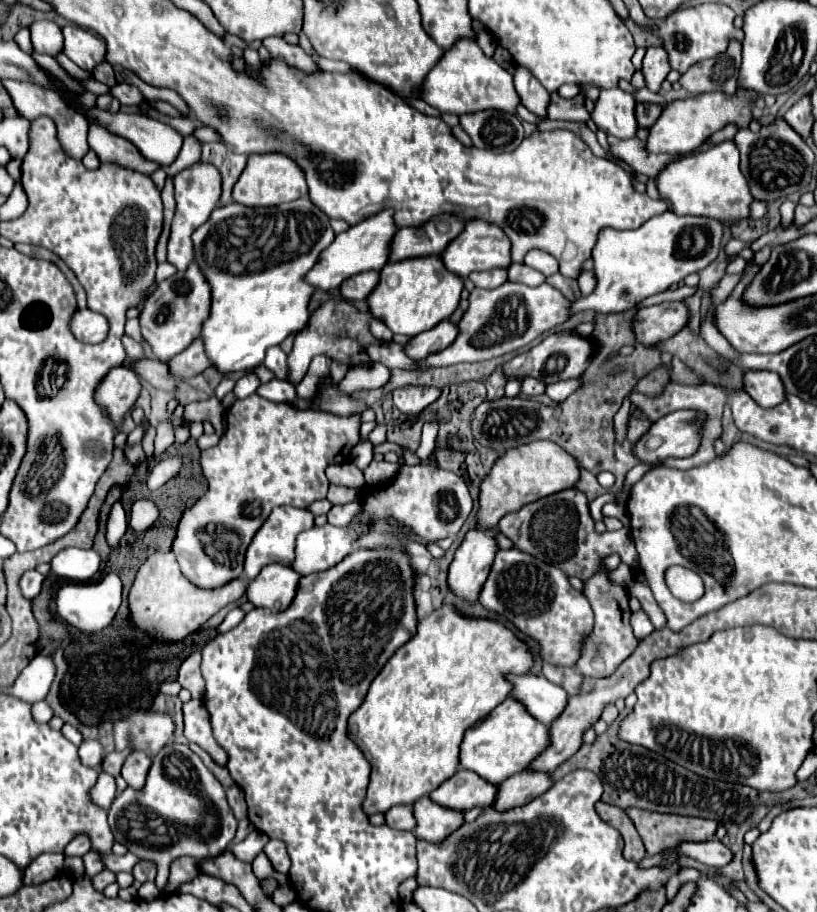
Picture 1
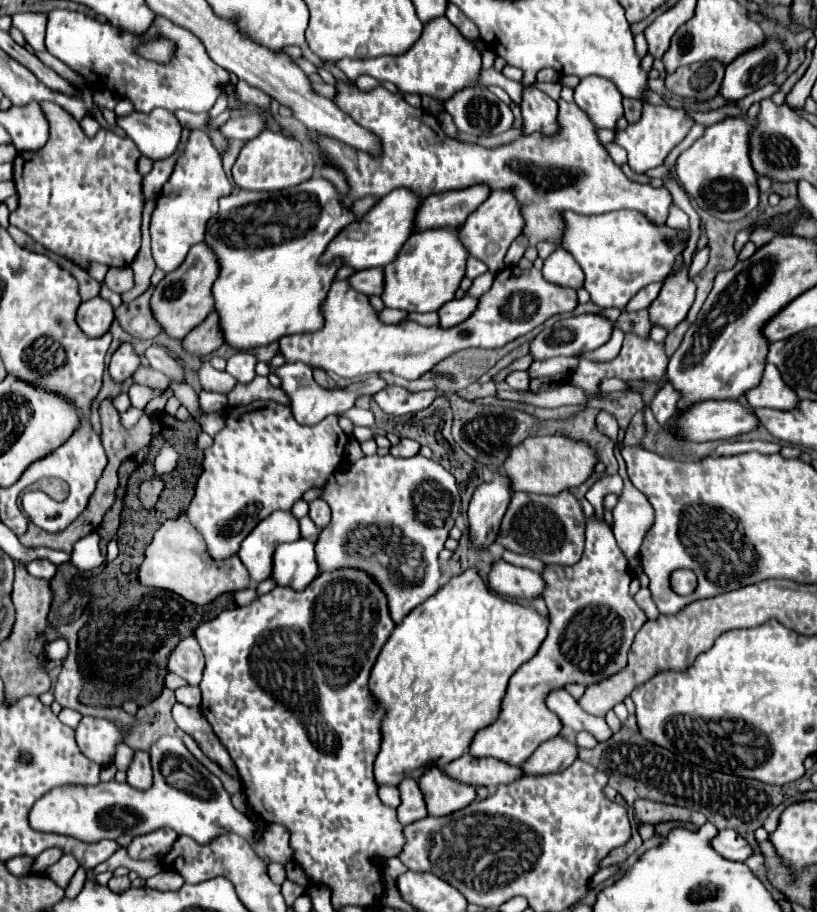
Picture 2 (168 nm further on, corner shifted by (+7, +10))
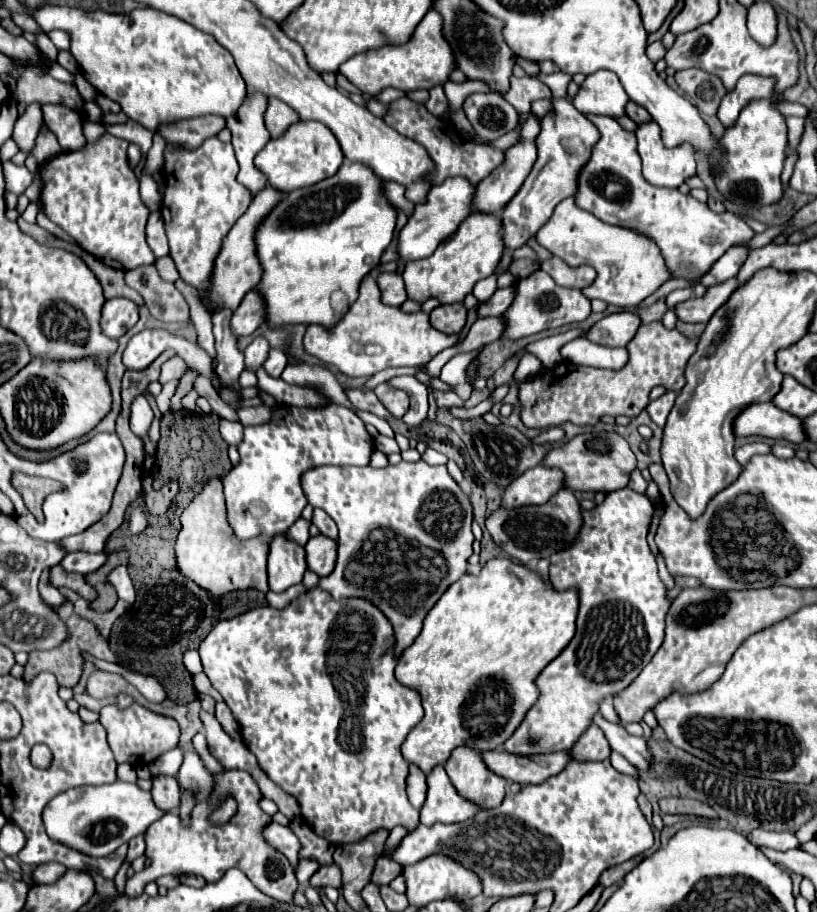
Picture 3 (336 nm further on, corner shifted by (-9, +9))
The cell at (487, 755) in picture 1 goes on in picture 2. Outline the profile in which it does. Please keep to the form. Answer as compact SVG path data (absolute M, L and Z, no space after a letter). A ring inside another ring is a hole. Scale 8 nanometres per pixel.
M590 517L586 521L586 547L584 547L582 559L578 563L574 563L570 567L546 565L542 575L544 575L544 581L548 583L548 591L544 593L544 601L550 611L548 637L540 645L538 653L512 675L496 721L492 725L480 729L470 743L468 753L472 757L492 757L492 759L500 759L508 765L516 765L516 767L522 765L536 751L536 747L540 743L556 737L562 729L560 719L556 719L556 715L552 711L548 711L544 705L546 693L554 687L562 687L562 685L574 683L574 681L590 685L590 683L602 681L602 679L614 675L616 671L620 671L626 663L626 653L632 645L632 639L636 637L636 631L640 631L640 627L646 623L644 613L640 611L640 607L634 603L634 599L628 593L628 585L632 581L628 563L616 545L612 529L604 521L596 521L594 517Z

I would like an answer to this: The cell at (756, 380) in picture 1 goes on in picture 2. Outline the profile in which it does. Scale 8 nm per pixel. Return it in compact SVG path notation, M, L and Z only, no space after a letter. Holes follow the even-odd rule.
M766 363L760 383L752 391L746 391L746 399L754 409L772 407L786 411L798 403L798 395L782 381L780 371L772 363Z

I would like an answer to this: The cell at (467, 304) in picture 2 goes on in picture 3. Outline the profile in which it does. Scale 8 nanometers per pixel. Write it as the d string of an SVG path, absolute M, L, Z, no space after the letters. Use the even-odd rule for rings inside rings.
M516 286L498 288L490 300L478 306L478 316L502 316L510 308L514 296L516 296Z

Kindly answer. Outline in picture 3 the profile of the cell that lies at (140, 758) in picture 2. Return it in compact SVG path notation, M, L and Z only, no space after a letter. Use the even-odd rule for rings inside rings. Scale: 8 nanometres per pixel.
M156 776L152 786L152 798L154 804L164 810L172 812L180 806L180 784L174 776Z

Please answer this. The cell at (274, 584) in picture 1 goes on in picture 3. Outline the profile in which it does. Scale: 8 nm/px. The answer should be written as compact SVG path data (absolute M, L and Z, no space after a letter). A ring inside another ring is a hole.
M314 536L308 540L306 544L306 560L308 560L308 568L314 570L318 576L328 576L334 570L336 564L336 552L338 544L336 540L328 538L328 536Z

